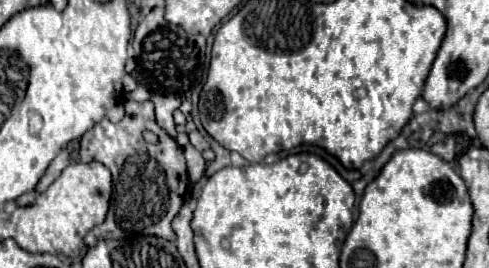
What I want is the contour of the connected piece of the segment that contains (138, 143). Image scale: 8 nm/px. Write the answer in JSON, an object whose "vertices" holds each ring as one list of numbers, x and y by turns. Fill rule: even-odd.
{"vertices":[[127,102,125,118,117,124,103,118,83,138,79,148,81,162,103,162,113,174,113,200,109,214,101,226,95,228,97,238,129,238,135,234,151,234,175,240,171,220,183,204,187,192,187,170,181,146,155,122,153,104],[151,130,159,136,159,144,147,144,143,132]]}

